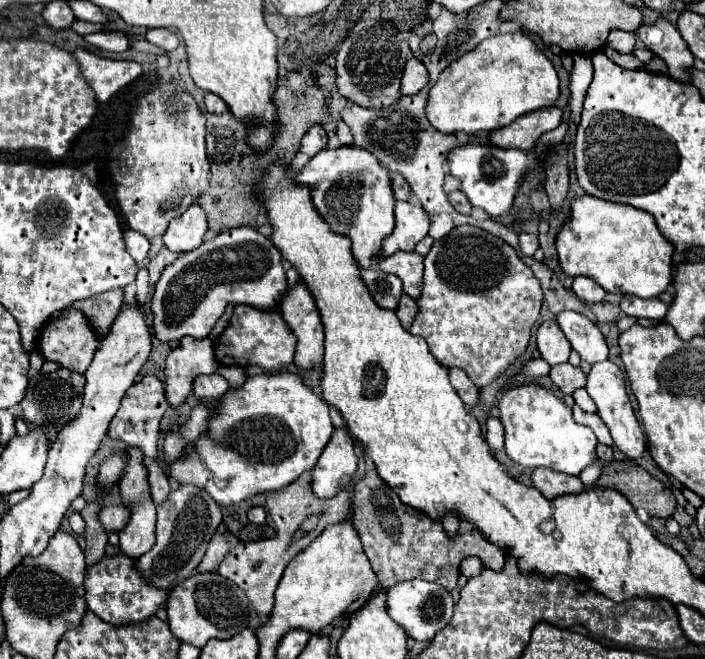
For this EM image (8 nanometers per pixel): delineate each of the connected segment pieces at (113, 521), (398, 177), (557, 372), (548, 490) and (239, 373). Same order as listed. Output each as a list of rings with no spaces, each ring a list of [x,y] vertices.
[[[126,504],[108,506],[108,508],[102,508],[102,512],[100,512],[100,522],[104,524],[106,532],[124,528],[128,524],[128,518],[130,518],[130,508]]]
[[[392,172],[392,184],[394,184],[394,196],[396,200],[408,200],[412,190],[410,190],[410,184],[404,180],[402,174],[398,172]]]
[[[556,364],[550,370],[550,378],[552,382],[564,392],[564,394],[572,394],[578,388],[586,386],[586,374],[582,372],[582,368],[572,366],[572,364]]]
[[[536,468],[532,474],[532,484],[546,498],[554,498],[560,494],[576,494],[576,492],[580,492],[580,488],[584,488],[584,484],[578,476],[560,474],[560,472],[548,470],[548,468]]]
[[[220,366],[218,374],[228,376],[230,388],[240,388],[246,382],[246,368],[238,368],[238,366]]]

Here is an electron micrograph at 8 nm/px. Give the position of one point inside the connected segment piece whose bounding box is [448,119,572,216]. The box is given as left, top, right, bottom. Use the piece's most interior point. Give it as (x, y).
(490, 177)

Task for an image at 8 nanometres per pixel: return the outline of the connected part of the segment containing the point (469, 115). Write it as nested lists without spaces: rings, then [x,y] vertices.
[[[518,30],[516,34],[498,34],[498,36],[484,40],[474,50],[462,54],[448,68],[444,68],[438,82],[430,88],[428,104],[426,104],[426,118],[432,124],[432,128],[442,134],[492,132],[496,128],[504,128],[512,124],[518,116],[554,106],[560,96],[558,84],[560,84],[558,74],[552,62],[544,56],[544,52],[532,42],[532,38],[526,32]]]

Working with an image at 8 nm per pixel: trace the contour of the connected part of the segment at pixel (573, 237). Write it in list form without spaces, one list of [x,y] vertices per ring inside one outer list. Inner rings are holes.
[[[592,196],[576,198],[570,216],[556,238],[556,250],[566,274],[592,276],[606,292],[656,298],[672,282],[674,244],[660,234],[652,214],[626,204]]]

